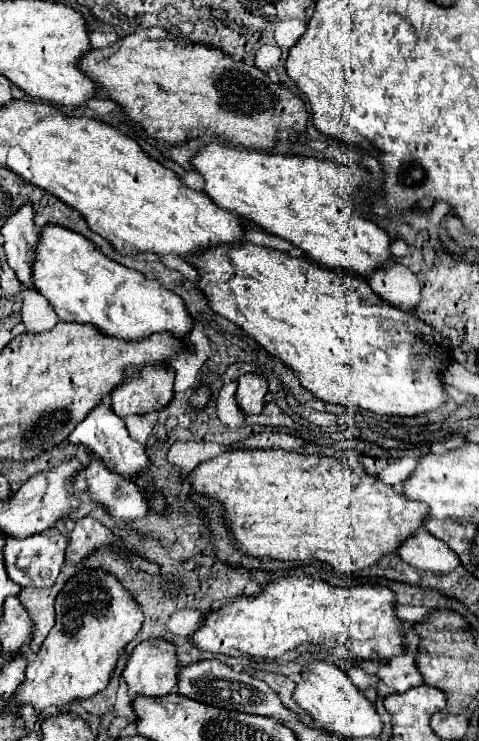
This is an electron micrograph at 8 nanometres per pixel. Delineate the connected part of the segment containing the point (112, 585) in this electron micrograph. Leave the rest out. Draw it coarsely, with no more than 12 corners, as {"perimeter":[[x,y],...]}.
{"perimeter":[[94,559],[8,711],[46,719],[106,689],[140,605]]}

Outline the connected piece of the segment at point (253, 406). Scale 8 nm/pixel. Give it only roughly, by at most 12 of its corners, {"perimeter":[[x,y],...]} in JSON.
{"perimeter":[[260,375],[238,379],[236,401],[244,413],[262,413],[268,383]]}

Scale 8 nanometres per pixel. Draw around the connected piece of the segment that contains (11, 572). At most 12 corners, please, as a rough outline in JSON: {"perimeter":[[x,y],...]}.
{"perimeter":[[6,539],[8,577],[26,587],[52,587],[68,539]]}

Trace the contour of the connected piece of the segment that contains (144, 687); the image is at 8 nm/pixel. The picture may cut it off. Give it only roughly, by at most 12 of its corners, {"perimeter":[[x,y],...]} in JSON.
{"perimeter":[[134,647],[122,677],[128,697],[164,697],[176,687],[176,647]]}

